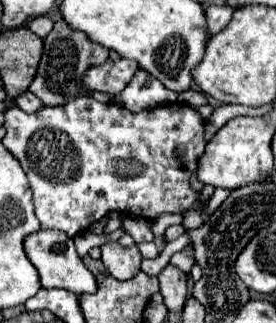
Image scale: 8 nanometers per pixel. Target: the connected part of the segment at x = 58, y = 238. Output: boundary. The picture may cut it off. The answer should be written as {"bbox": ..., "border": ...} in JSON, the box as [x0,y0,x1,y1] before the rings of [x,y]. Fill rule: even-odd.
{"bbox":[23,229,97,295],"border":[[[41,229],[41,231],[35,231],[29,237],[25,237],[23,247],[25,247],[25,253],[27,253],[29,261],[39,271],[41,287],[45,287],[45,289],[51,289],[51,287],[67,289],[67,291],[77,293],[77,295],[97,291],[97,283],[95,283],[93,273],[83,265],[81,257],[75,251],[73,239],[69,239],[65,233],[59,233],[57,229],[49,229],[49,231]]]}

